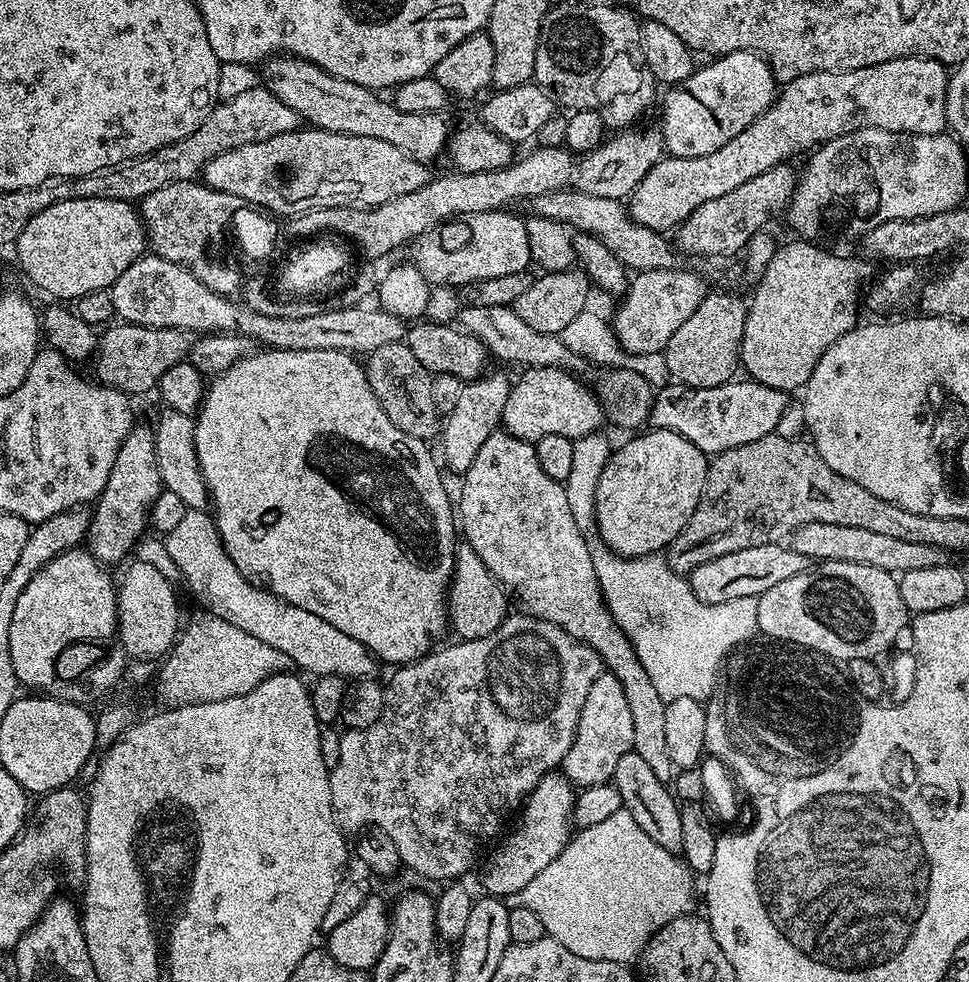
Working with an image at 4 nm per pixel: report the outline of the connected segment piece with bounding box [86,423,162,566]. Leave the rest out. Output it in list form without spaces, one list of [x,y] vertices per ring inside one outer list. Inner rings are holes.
[[[137,423],[126,434],[126,438],[118,450],[118,458],[114,458],[114,466],[110,470],[110,478],[91,509],[92,521],[88,527],[86,548],[87,551],[91,552],[92,557],[105,566],[113,566],[112,564],[118,563],[127,552],[129,555],[135,549],[137,540],[145,535],[146,529],[149,527],[152,504],[158,498],[161,490],[158,462],[156,461],[156,451],[154,450],[154,431],[149,425],[147,428],[146,425]]]

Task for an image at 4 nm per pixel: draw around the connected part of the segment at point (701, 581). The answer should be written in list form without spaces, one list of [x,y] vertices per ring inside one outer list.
[[[783,543],[750,546],[750,550],[734,550],[734,554],[722,554],[722,558],[702,562],[702,566],[698,566],[690,574],[690,583],[694,594],[702,602],[724,604],[734,598],[758,598],[766,590],[770,590],[770,586],[778,586],[778,582],[786,582],[786,578],[802,574],[809,566],[807,556],[798,554],[791,546]]]

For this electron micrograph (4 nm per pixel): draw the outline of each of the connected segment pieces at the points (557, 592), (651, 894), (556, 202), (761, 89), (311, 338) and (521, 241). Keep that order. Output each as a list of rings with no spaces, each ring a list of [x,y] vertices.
[[[503,430],[486,438],[470,470],[462,473],[462,480],[464,485],[460,488],[460,500],[458,496],[458,524],[463,539],[472,547],[474,554],[486,562],[486,570],[490,570],[490,574],[494,574],[500,585],[507,589],[511,599],[520,603],[519,611],[523,615],[545,620],[566,630],[566,634],[590,646],[600,655],[603,667],[613,672],[618,682],[622,682],[622,690],[626,690],[626,702],[630,702],[630,710],[634,714],[632,751],[650,765],[650,770],[654,770],[654,775],[660,780],[671,781],[674,769],[666,742],[666,702],[650,680],[646,666],[642,666],[630,638],[616,625],[606,606],[594,574],[594,564],[590,562],[590,552],[578,530],[578,522],[574,522],[574,514],[570,514],[570,506],[566,503],[563,483],[549,478],[542,466],[538,466],[535,443],[514,438]]]
[[[622,807],[611,818],[579,829],[546,870],[506,900],[509,905],[534,910],[545,933],[578,958],[628,966],[639,961],[650,938],[666,922],[695,909],[698,888],[692,885],[692,879],[694,873],[683,859],[662,850]]]
[[[569,186],[546,194],[528,196],[523,200],[522,208],[525,208],[528,216],[554,219],[569,230],[585,232],[598,238],[606,246],[606,250],[610,250],[618,258],[618,262],[622,262],[633,273],[677,267],[678,252],[670,243],[669,237],[634,222],[627,207],[614,198],[598,198]]]
[[[726,52],[713,64],[697,67],[682,82],[671,85],[664,96],[664,117],[658,121],[669,156],[698,158],[722,150],[730,138],[742,134],[750,122],[776,99],[778,81],[765,57],[755,52]]]
[[[148,252],[130,264],[118,276],[110,289],[116,316],[125,323],[147,328],[185,328],[196,334],[235,332],[236,335],[260,341],[268,348],[292,350],[338,350],[367,354],[378,346],[401,343],[406,336],[405,321],[385,308],[355,306],[326,310],[310,318],[286,318],[260,314],[233,297],[220,295],[203,286],[192,271],[169,262],[156,253]]]
[[[497,210],[495,212],[483,212],[482,214],[474,214],[473,216],[467,217],[466,224],[468,224],[468,238],[464,246],[460,246],[454,249],[452,252],[450,249],[444,246],[444,240],[439,236],[439,231],[433,230],[431,232],[423,232],[418,234],[418,238],[413,240],[410,245],[410,251],[412,251],[412,256],[410,256],[411,263],[415,264],[416,268],[422,274],[422,278],[426,278],[429,285],[437,286],[436,284],[449,284],[450,287],[459,289],[461,286],[466,284],[473,284],[479,280],[485,280],[486,278],[502,278],[502,274],[518,274],[519,272],[525,271],[533,263],[530,254],[530,245],[527,241],[526,226],[524,225],[524,220],[521,217],[516,217],[514,213],[508,212],[512,210]]]

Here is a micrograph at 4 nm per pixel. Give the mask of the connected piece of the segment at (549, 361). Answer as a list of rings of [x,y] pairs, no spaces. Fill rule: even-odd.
[[[464,306],[458,324],[484,343],[484,351],[489,357],[497,356],[500,360],[530,368],[565,368],[573,374],[583,373],[586,360],[581,353],[568,349],[559,335],[545,334],[534,330],[534,326],[526,326],[511,306]]]

